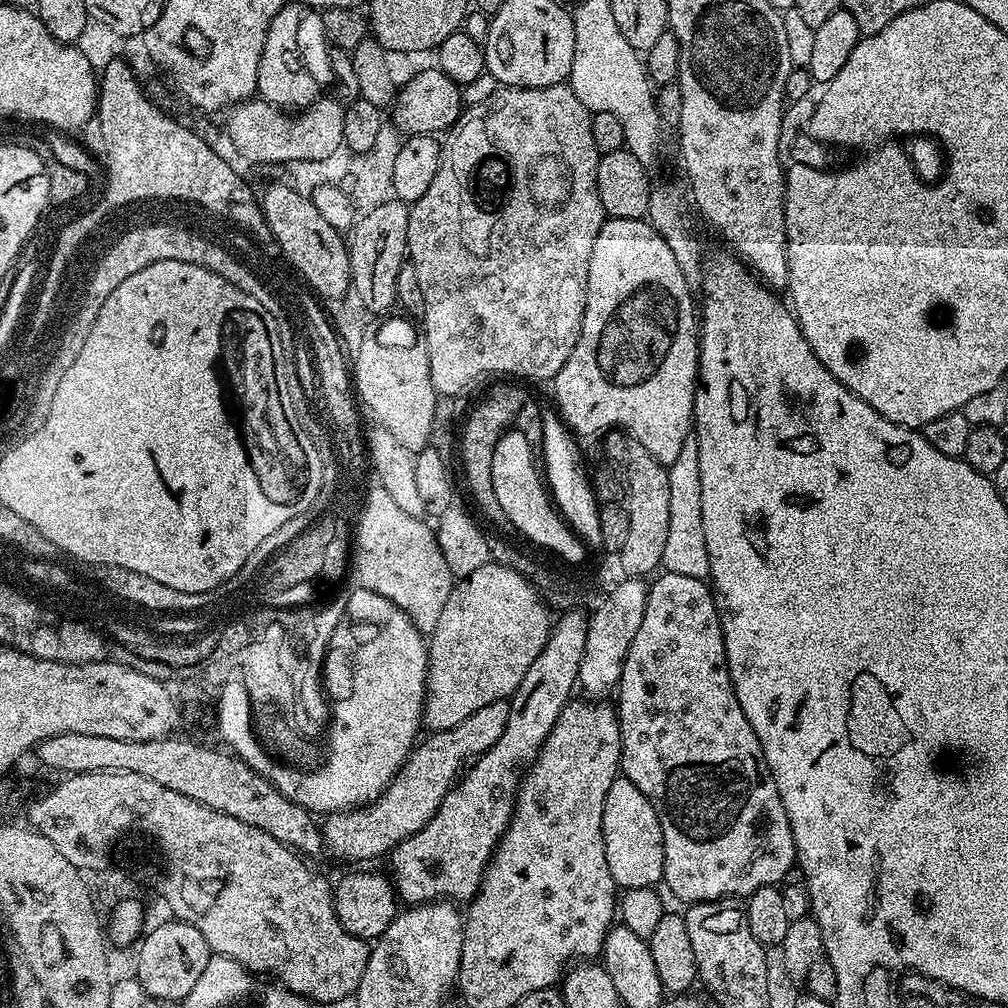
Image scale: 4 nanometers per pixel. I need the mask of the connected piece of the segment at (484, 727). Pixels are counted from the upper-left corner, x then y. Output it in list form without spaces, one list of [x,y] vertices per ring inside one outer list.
[[[494,701],[470,714],[465,721],[459,722],[452,729],[442,729],[425,735],[413,747],[408,761],[400,767],[396,777],[389,782],[388,788],[377,800],[367,806],[334,812],[323,817],[325,849],[329,853],[332,851],[340,860],[376,860],[379,856],[387,857],[393,848],[406,838],[418,834],[418,830],[422,830],[422,826],[426,826],[430,818],[434,818],[438,806],[442,806],[446,794],[457,783],[465,765],[481,752],[492,749],[494,742],[502,738],[509,718],[509,701]]]

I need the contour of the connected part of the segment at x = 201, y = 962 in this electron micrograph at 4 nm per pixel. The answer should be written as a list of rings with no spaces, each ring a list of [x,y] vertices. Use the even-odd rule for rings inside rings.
[[[168,918],[165,924],[151,928],[143,933],[135,949],[134,978],[142,986],[142,990],[146,990],[146,994],[150,994],[154,1000],[183,1002],[190,990],[194,990],[198,978],[202,978],[202,970],[206,970],[210,955],[206,938],[202,938],[202,933],[194,930],[194,926],[190,926],[185,920],[175,918]]]

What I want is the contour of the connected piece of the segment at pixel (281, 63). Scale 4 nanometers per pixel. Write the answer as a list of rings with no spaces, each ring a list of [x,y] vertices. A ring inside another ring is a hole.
[[[292,2],[284,3],[282,10],[278,10],[278,14],[274,14],[274,18],[270,22],[270,30],[266,30],[266,46],[262,46],[262,59],[258,62],[256,90],[259,99],[270,102],[275,108],[285,110],[306,109],[317,100],[322,92],[319,82],[312,77],[311,70],[304,68],[303,62],[300,61],[300,23],[304,20],[305,12],[305,9],[301,8]]]

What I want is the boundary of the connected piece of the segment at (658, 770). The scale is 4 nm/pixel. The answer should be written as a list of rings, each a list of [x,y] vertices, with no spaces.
[[[661,571],[648,584],[646,614],[642,614],[642,626],[638,626],[638,634],[634,634],[634,642],[630,642],[630,650],[624,659],[618,685],[619,692],[620,772],[626,778],[630,778],[630,782],[634,782],[634,786],[638,786],[638,790],[642,790],[646,798],[650,798],[650,806],[654,806],[660,819],[664,843],[663,887],[668,887],[678,899],[684,900],[683,903],[689,905],[703,904],[706,900],[747,898],[754,890],[762,886],[779,885],[780,879],[791,868],[793,871],[796,864],[794,838],[790,830],[790,822],[786,818],[786,806],[782,806],[782,798],[778,794],[778,786],[762,754],[758,734],[754,734],[754,726],[746,722],[746,714],[742,714],[742,706],[738,706],[738,698],[734,694],[734,686],[726,662],[726,646],[720,625],[720,612],[716,609],[716,598],[712,594],[712,589],[704,580],[686,578],[686,574]]]

